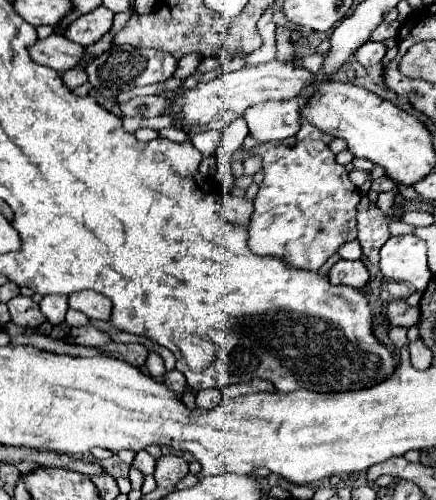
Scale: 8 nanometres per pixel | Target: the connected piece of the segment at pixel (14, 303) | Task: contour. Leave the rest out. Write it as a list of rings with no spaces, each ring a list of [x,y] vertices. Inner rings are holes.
[[[18,295],[14,299],[8,301],[8,309],[12,313],[12,321],[18,323],[18,325],[30,325],[30,327],[36,327],[40,323],[44,323],[44,315],[40,311],[40,305],[32,299],[32,297],[24,297],[24,295]]]

